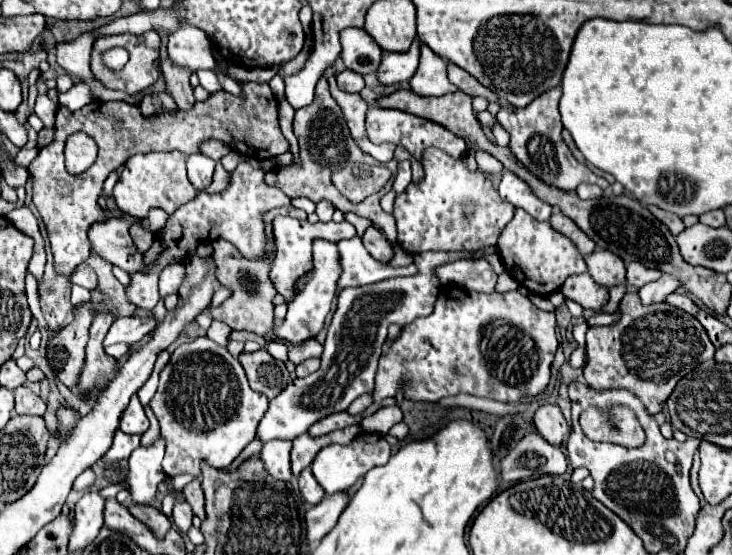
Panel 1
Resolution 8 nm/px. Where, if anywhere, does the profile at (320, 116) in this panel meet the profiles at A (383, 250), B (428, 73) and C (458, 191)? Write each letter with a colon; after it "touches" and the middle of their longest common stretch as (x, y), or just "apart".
A: touches (383, 234)
B: apart
C: touches (395, 228)

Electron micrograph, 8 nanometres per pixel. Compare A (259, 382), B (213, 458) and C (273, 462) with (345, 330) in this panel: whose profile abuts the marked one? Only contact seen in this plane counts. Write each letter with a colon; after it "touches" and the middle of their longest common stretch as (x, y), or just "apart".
A: touches (279, 393)
B: touches (262, 418)
C: touches (278, 439)

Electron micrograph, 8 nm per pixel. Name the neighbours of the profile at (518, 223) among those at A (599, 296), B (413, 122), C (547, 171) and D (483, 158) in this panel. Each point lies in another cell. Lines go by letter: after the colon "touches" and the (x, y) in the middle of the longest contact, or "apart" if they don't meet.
A: touches (571, 275)
B: apart
C: apart
D: apart

